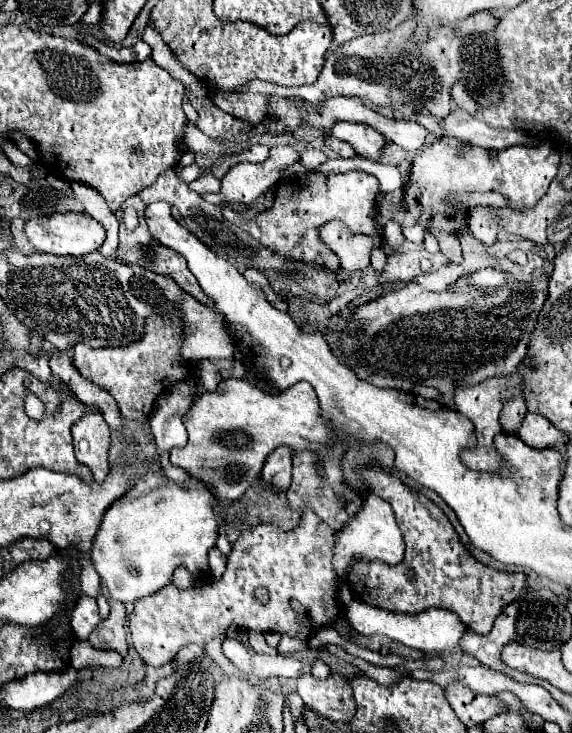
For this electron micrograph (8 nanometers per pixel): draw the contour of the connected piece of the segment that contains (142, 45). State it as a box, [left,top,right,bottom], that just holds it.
[78,33,150,63]

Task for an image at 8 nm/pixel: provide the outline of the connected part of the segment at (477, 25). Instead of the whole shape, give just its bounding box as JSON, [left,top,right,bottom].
[460,11,498,35]

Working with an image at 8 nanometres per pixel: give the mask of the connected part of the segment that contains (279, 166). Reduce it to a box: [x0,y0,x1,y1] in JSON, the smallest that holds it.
[206,145,300,203]

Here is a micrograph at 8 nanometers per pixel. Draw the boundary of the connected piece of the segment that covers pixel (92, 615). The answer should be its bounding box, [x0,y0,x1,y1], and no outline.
[72,597,100,639]

